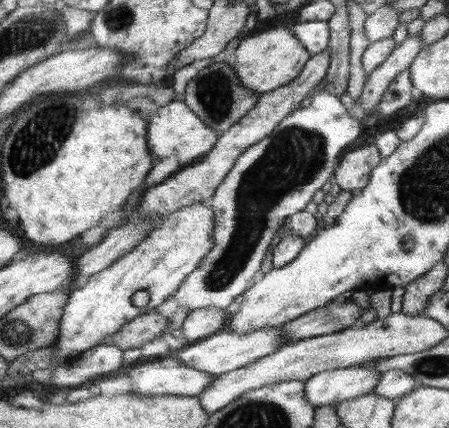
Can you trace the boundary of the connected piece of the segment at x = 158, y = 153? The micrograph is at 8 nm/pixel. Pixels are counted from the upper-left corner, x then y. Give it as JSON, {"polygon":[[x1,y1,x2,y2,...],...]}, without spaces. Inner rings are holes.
{"polygon":[[171,101,150,114,147,132,148,148,153,158,156,160,175,156,182,167,196,162,198,158,205,155,216,145,219,138,216,131,206,127,206,124,184,102,180,101]]}

